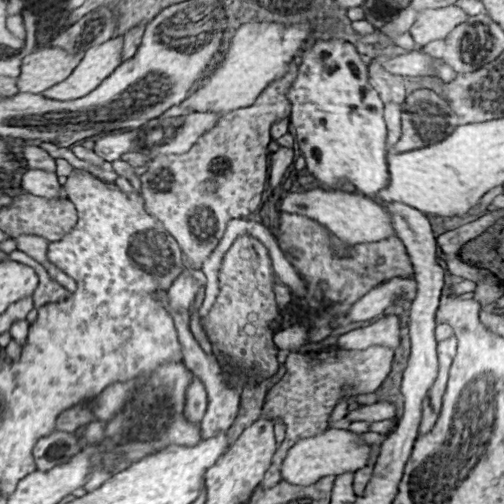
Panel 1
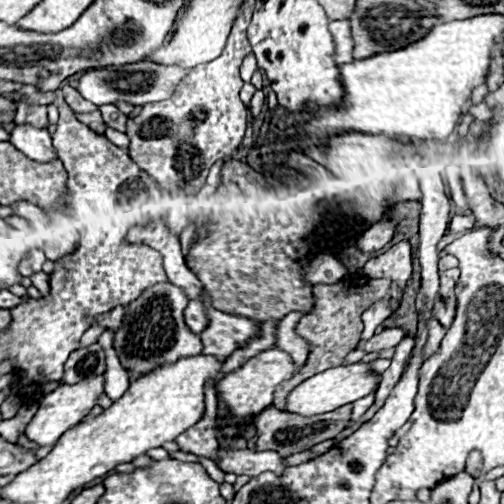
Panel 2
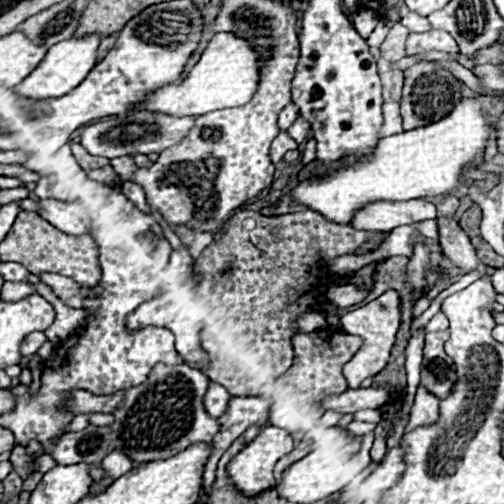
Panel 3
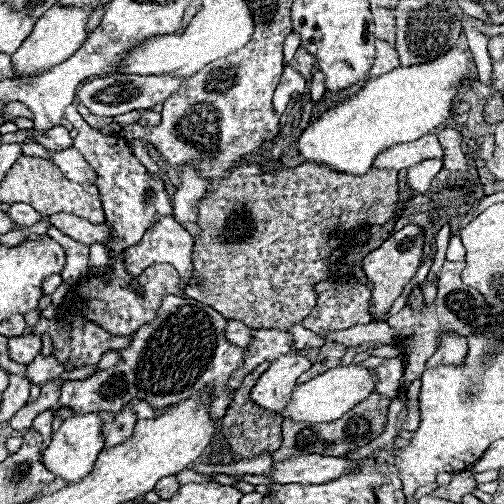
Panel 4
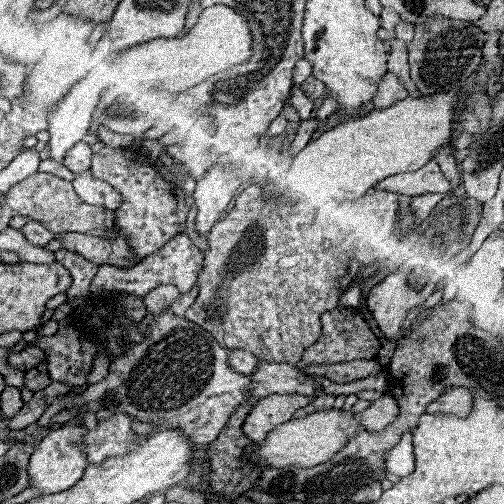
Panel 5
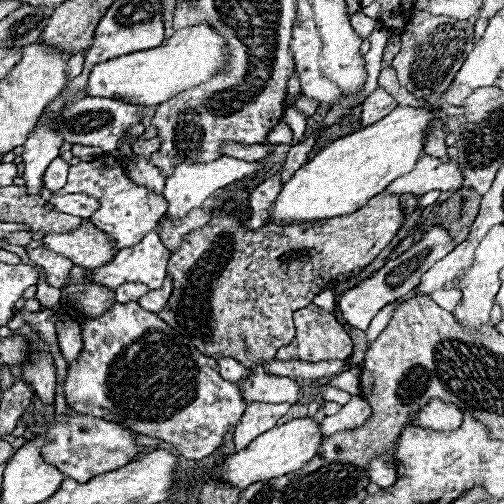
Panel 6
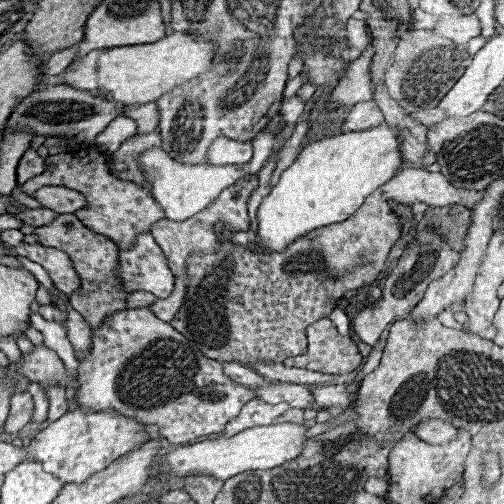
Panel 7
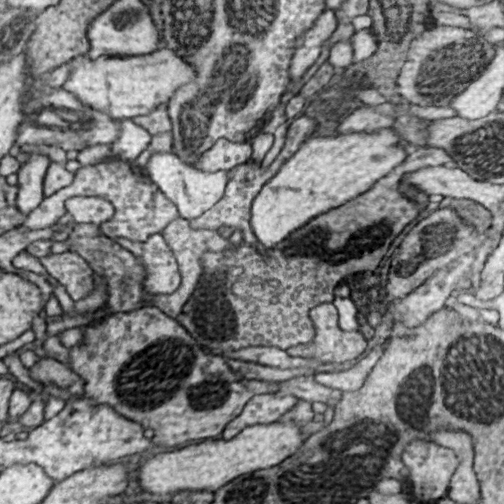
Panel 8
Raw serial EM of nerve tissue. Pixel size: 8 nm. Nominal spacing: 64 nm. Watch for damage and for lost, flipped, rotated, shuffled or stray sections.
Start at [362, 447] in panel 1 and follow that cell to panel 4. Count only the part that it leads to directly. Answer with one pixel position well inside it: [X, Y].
[324, 399]

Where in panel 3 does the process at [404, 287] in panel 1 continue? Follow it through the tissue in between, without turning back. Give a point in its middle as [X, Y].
[345, 296]

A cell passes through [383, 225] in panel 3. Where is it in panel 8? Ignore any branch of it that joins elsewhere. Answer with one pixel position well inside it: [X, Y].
[452, 183]

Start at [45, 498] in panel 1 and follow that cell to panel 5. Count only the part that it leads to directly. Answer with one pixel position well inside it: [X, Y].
[59, 462]

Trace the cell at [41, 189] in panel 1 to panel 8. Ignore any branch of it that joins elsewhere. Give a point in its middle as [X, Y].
[95, 212]

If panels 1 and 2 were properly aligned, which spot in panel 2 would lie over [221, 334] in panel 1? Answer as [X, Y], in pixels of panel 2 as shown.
[218, 265]

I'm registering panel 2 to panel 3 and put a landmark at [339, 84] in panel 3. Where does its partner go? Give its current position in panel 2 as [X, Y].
[285, 20]

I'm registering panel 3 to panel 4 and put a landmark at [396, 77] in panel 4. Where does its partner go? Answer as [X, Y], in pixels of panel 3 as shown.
[397, 141]

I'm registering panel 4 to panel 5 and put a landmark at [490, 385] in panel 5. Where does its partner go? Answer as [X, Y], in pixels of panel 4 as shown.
[489, 339]

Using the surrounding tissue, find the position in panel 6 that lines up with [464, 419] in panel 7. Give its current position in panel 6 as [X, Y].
[473, 414]

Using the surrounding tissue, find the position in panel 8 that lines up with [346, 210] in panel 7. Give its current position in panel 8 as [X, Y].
[344, 196]

